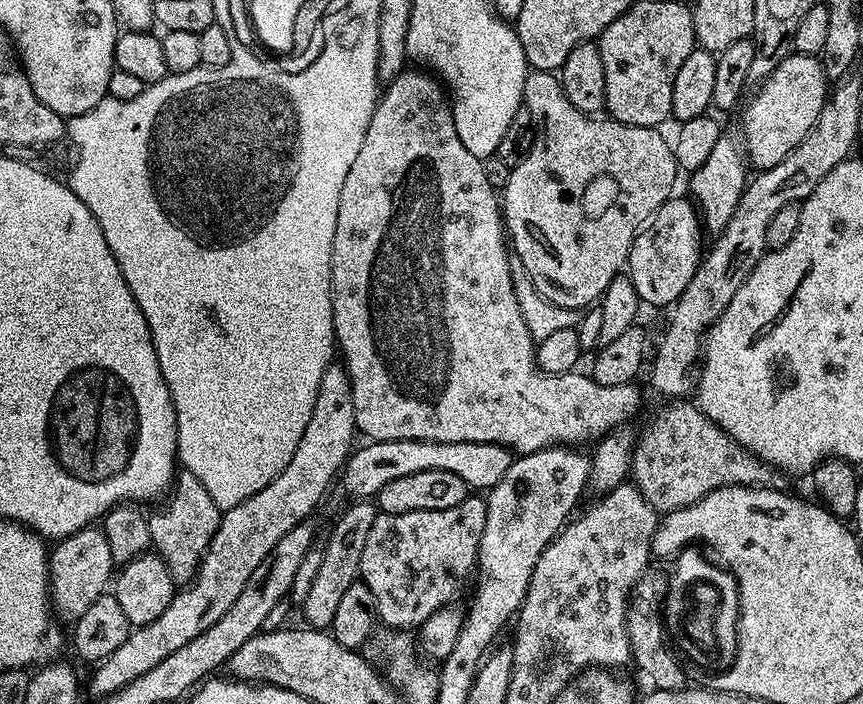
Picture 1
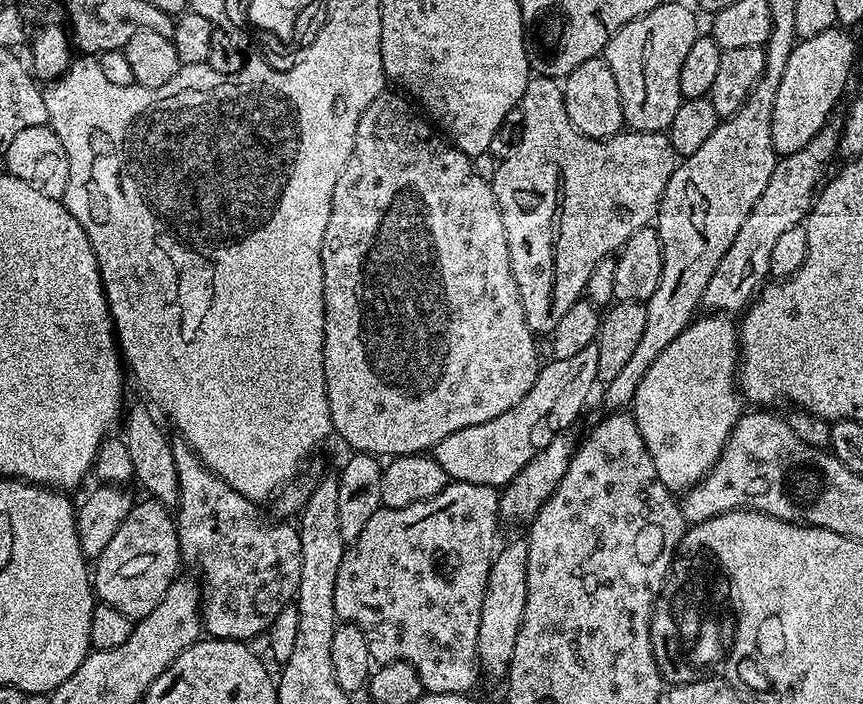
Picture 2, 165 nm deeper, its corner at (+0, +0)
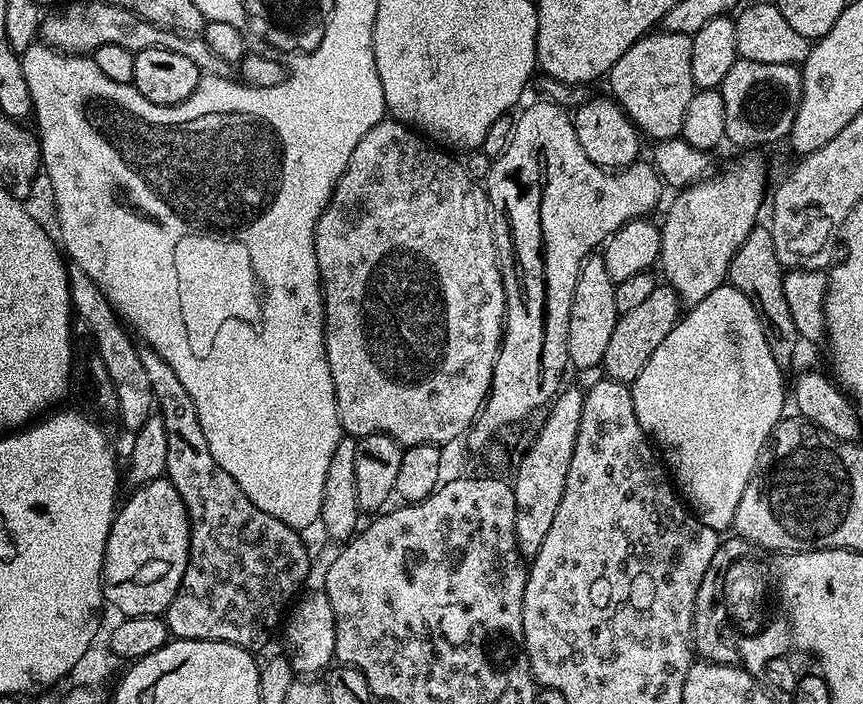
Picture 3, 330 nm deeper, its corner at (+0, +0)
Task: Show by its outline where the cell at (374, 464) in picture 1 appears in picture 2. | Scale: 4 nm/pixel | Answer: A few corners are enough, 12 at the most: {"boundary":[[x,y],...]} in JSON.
{"boundary":[[600,354],[543,365],[512,411],[436,444],[449,481],[503,489],[583,414]]}

